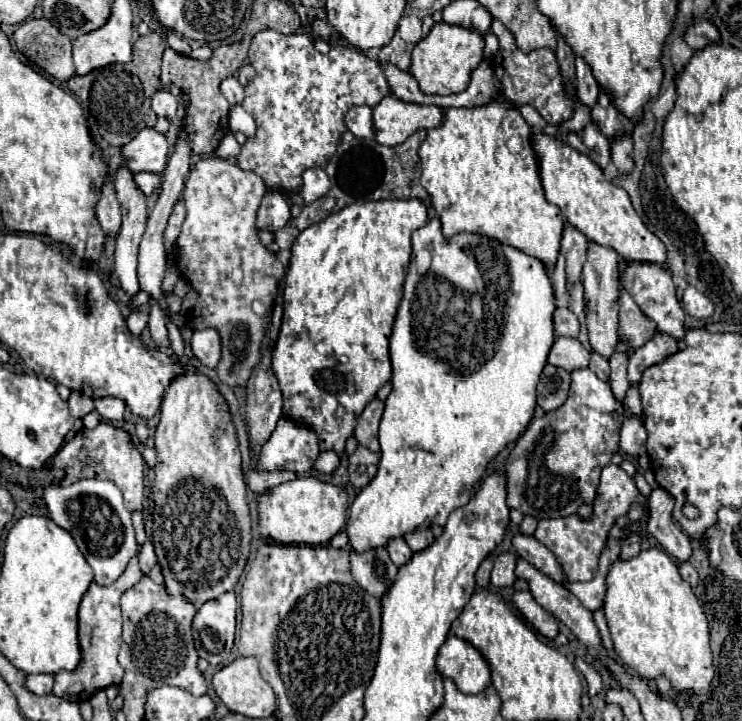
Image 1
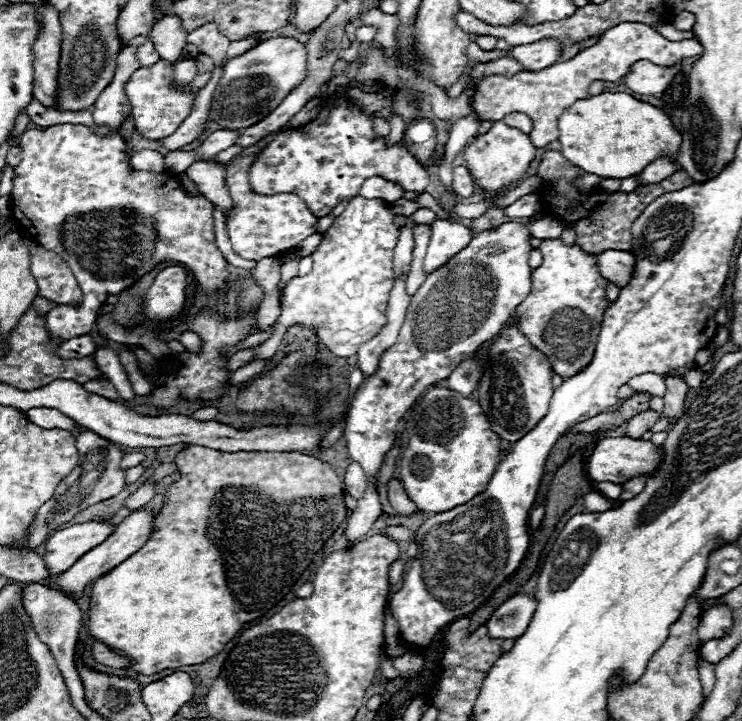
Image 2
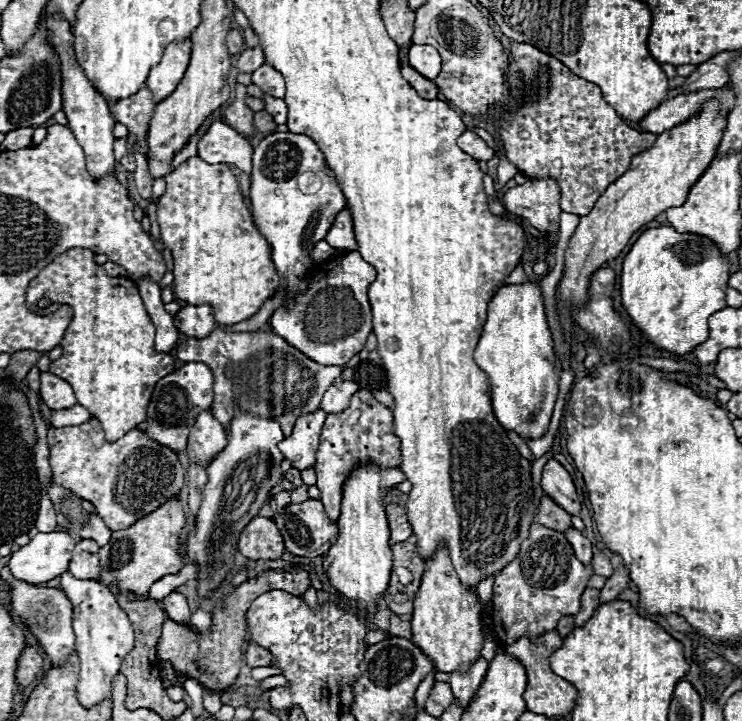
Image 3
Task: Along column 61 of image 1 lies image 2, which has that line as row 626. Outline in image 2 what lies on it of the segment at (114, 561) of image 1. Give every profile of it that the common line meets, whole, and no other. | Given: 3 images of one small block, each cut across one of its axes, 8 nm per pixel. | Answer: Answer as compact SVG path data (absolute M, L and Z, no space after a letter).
M516 594L500 604L492 618L486 622L486 628L492 638L518 638L530 624L530 618L536 610L536 600L532 596Z

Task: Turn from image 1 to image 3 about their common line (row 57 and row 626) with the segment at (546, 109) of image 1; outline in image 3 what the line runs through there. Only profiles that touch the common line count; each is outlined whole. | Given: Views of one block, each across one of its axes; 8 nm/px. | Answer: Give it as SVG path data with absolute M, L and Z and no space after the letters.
M532 524L528 538L522 542L518 556L500 570L494 580L494 630L502 644L512 644L520 636L536 640L540 634L554 630L558 620L580 610L580 594L588 586L594 570L582 564L562 532Z

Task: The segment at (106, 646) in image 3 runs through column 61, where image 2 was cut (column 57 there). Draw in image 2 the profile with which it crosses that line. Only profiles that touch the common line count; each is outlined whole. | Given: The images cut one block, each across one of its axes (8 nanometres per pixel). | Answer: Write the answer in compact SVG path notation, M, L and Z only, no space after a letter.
M132 510L130 516L126 516L120 524L116 524L114 534L110 534L110 538L106 538L106 542L94 546L94 550L86 552L82 558L78 558L70 570L54 576L56 586L62 592L66 592L66 594L72 594L72 592L80 594L92 580L100 578L102 574L106 574L108 570L112 570L114 566L118 566L120 562L124 562L128 556L132 556L134 552L138 552L148 542L150 534L154 530L154 520L156 520L158 512L160 510L154 510L154 512L152 510Z

